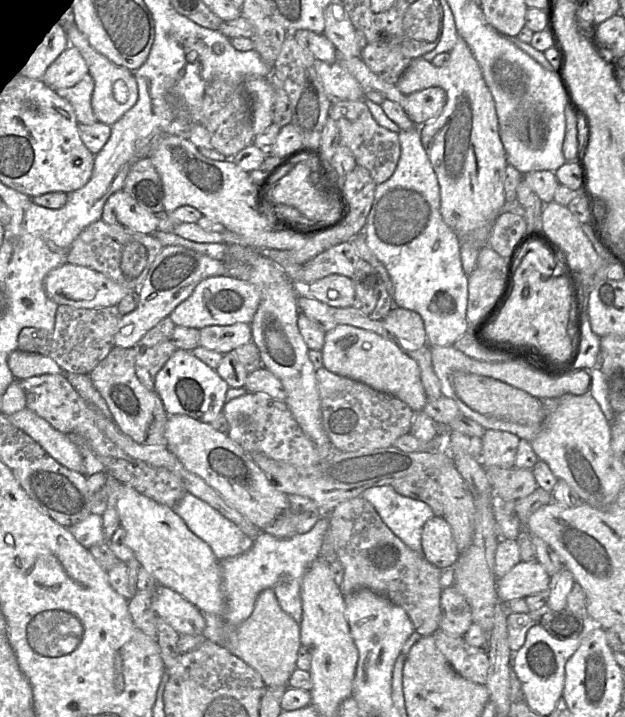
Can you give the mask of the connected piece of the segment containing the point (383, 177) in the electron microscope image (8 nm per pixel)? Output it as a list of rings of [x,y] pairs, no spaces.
[[[364,99],[332,103],[329,109],[329,117],[338,126],[340,145],[350,149],[356,164],[369,171],[376,185],[387,181],[394,173],[400,158],[399,133],[380,126],[373,118]]]

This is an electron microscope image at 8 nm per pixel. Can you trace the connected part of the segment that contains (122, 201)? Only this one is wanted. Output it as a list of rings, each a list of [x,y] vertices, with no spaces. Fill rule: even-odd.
[[[123,189],[107,199],[101,219],[109,225],[139,234],[154,234],[159,225],[159,217],[139,205]]]

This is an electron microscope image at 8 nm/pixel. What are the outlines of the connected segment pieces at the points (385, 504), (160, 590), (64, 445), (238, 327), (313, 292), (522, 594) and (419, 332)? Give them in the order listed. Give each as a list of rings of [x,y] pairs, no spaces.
[[[388,485],[369,488],[360,496],[374,507],[385,525],[407,547],[423,555],[422,529],[434,516],[426,503],[401,496]]]
[[[158,585],[155,588],[153,608],[157,616],[178,634],[202,635],[206,622],[201,611],[177,592]]]
[[[26,407],[6,417],[14,426],[37,442],[59,464],[83,474],[83,458],[71,436],[54,429],[46,420]]]
[[[248,323],[212,325],[200,329],[200,346],[221,354],[227,354],[252,341],[252,329]]]
[[[331,274],[316,280],[308,286],[302,286],[303,292],[331,307],[353,307],[355,288],[351,278]]]
[[[520,561],[504,576],[497,578],[496,590],[501,602],[524,599],[548,591],[551,576],[538,562]]]
[[[393,307],[382,321],[385,329],[410,350],[427,345],[424,322],[417,312]]]

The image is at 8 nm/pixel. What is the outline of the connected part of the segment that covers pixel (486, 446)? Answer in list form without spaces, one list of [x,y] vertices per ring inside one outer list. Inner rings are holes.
[[[487,429],[482,436],[482,450],[479,456],[484,466],[503,469],[515,467],[515,459],[520,438],[510,432]]]

